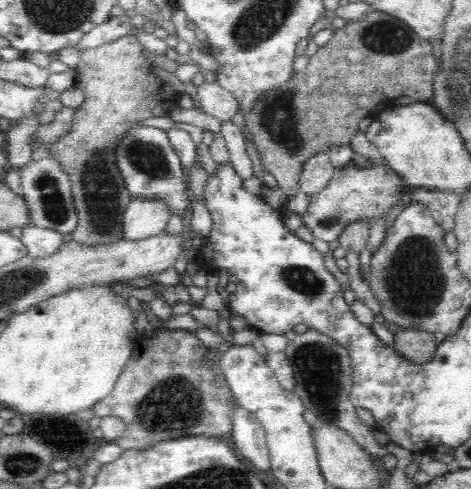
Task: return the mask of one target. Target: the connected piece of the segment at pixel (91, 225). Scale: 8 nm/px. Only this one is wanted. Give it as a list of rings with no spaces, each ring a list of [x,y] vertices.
[[[134,35],[117,38],[114,42],[103,44],[95,49],[86,49],[80,52],[78,68],[76,70],[75,87],[84,93],[84,102],[75,108],[71,128],[58,140],[50,144],[49,152],[62,170],[70,177],[73,201],[78,213],[79,223],[72,233],[72,238],[82,244],[112,244],[122,238],[122,218],[131,194],[125,185],[124,177],[120,174],[117,165],[117,144],[124,136],[140,128],[139,122],[158,116],[170,116],[170,112],[150,112],[150,106],[154,102],[154,108],[158,108],[160,102],[172,102],[177,104],[180,94],[168,84],[162,84],[155,71],[148,68],[148,63],[142,54],[143,46]]]

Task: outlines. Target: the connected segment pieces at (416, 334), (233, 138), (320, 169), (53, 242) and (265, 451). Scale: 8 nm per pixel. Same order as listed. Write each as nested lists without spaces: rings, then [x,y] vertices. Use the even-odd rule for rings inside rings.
[[[422,330],[399,331],[394,335],[396,352],[410,363],[428,364],[436,356],[435,337]]]
[[[231,121],[221,123],[221,134],[229,152],[229,160],[243,179],[254,174],[252,161],[246,153],[246,144],[242,132]]]
[[[328,153],[311,156],[304,162],[298,178],[299,190],[306,194],[314,194],[328,184],[334,174],[334,166],[330,162]]]
[[[33,224],[23,230],[21,241],[27,248],[27,255],[33,259],[48,258],[56,254],[64,244],[63,235],[60,232]]]
[[[238,405],[232,415],[233,425],[229,439],[234,442],[236,452],[246,458],[256,470],[268,470],[270,467],[269,448],[265,439],[265,430],[256,415],[247,412]]]

